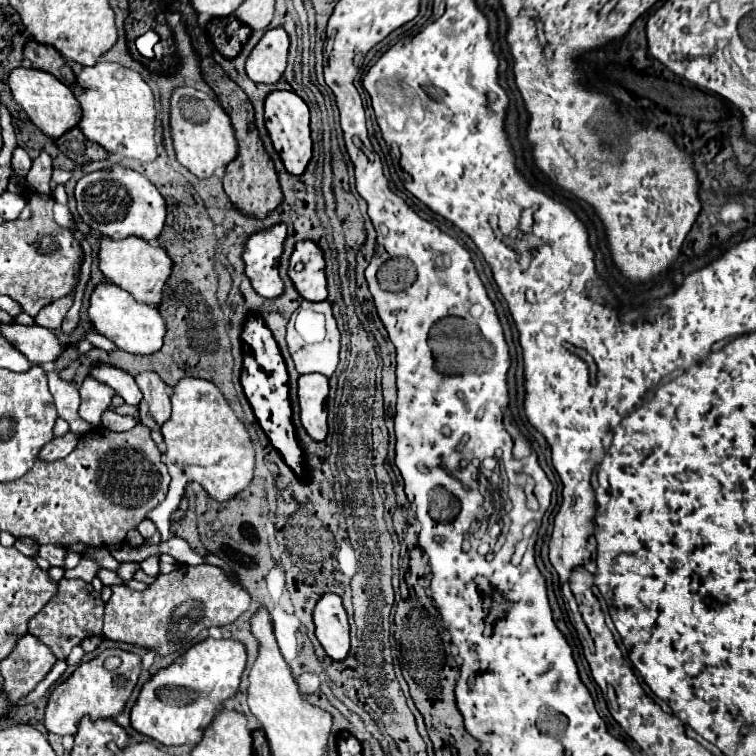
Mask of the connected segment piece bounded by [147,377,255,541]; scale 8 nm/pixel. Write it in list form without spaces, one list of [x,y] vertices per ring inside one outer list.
[[[183,377],[173,389],[171,403],[173,413],[161,425],[161,435],[167,445],[165,465],[171,475],[171,485],[167,499],[159,507],[155,507],[153,513],[147,515],[151,521],[155,521],[163,541],[171,539],[169,519],[181,501],[183,487],[187,483],[195,481],[213,499],[227,501],[249,485],[255,469],[255,453],[245,425],[237,419],[233,409],[227,405],[223,393],[211,381],[197,377]]]

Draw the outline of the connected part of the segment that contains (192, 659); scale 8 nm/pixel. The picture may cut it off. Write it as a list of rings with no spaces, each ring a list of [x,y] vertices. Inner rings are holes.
[[[207,637],[195,643],[141,687],[139,699],[131,709],[133,729],[163,745],[195,745],[225,699],[239,689],[245,661],[245,647],[233,639]]]

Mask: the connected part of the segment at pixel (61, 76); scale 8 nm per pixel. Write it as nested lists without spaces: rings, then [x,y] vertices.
[[[29,39],[29,41],[25,43],[23,55],[25,55],[25,59],[31,61],[31,67],[43,69],[43,71],[55,75],[61,83],[71,85],[71,79],[73,79],[75,75],[73,75],[73,71],[65,65],[61,53],[59,53],[55,47],[51,47],[51,45],[41,45],[41,43],[37,43],[35,39]]]

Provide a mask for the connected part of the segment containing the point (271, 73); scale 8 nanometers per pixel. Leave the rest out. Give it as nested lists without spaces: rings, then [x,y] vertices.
[[[283,27],[267,29],[261,41],[247,57],[245,71],[251,81],[277,83],[285,71],[289,53],[289,37]]]

